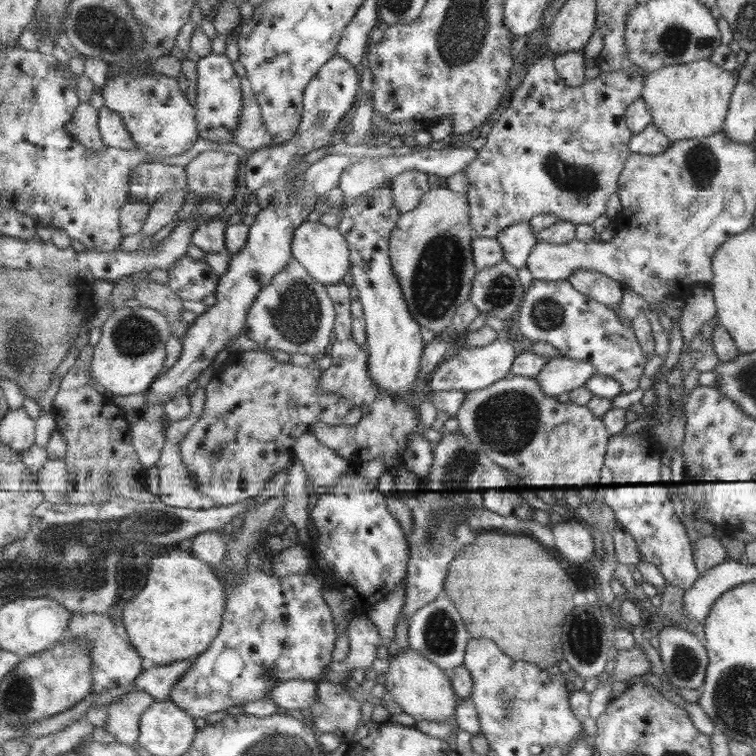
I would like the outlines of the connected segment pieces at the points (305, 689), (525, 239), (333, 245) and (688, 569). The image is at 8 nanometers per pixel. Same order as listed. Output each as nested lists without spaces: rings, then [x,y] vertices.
[[[295,679],[276,687],[270,692],[270,699],[286,710],[311,708],[318,701],[318,682]]]
[[[528,221],[505,228],[496,238],[505,251],[504,260],[518,269],[526,266],[528,256],[532,254],[533,247],[537,244],[536,236]]]
[[[305,221],[295,232],[293,240],[293,257],[297,259],[309,274],[325,284],[339,284],[343,280],[349,280],[352,261],[350,260],[349,244],[345,240],[344,233],[338,227],[326,226],[321,222]]]
[[[643,520],[633,522],[635,528],[639,524],[639,554],[645,562],[650,562],[659,570],[665,583],[677,586],[685,592],[696,582],[699,572],[693,564],[692,550],[686,535],[685,527],[680,520]]]

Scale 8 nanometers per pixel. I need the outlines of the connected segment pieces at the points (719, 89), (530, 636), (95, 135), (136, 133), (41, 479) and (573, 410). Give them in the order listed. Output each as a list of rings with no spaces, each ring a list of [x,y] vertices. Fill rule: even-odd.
[[[709,59],[664,66],[645,74],[640,97],[647,106],[652,124],[671,143],[719,133],[737,81],[735,72],[723,70]]]
[[[479,531],[476,540],[462,548],[460,555],[452,560],[445,587],[444,594],[457,606],[468,632],[473,632],[472,638],[497,640],[497,645],[513,660],[533,662],[545,669],[564,660],[559,650],[560,628],[573,609],[571,596],[575,584],[567,578],[559,562],[533,539]]]
[[[89,102],[81,103],[74,113],[68,132],[87,149],[101,151],[106,145],[99,131],[99,120],[99,109],[93,108]]]
[[[160,73],[141,78],[117,75],[115,78],[109,77],[100,91],[105,105],[123,119],[127,130],[133,135],[133,141],[137,143],[137,149],[149,155],[175,158],[191,150],[200,137],[196,105],[181,91],[176,77]]]
[[[63,458],[61,460],[48,459],[37,475],[38,489],[45,501],[53,504],[68,502],[66,494],[70,490],[70,470]]]
[[[511,372],[505,379],[499,380],[499,382],[484,390],[466,393],[466,399],[462,402],[459,412],[455,417],[458,420],[460,433],[465,436],[471,444],[474,444],[479,450],[485,452],[485,454],[487,454],[491,460],[499,464],[499,466],[502,466],[506,470],[510,470],[516,474],[519,479],[522,479],[525,482],[525,489],[538,490],[545,488],[552,489],[554,487],[562,489],[569,487],[580,489],[581,487],[598,486],[600,468],[606,451],[606,442],[609,438],[604,424],[601,422],[600,418],[593,416],[593,413],[586,405],[581,406],[569,400],[558,402],[555,396],[545,396],[544,390],[541,390],[540,382],[535,381],[533,377],[517,376]]]

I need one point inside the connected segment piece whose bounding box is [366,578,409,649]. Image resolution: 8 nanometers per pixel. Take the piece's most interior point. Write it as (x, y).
(385, 614)

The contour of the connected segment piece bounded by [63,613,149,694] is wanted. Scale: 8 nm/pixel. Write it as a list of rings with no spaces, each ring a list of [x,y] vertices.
[[[79,614],[73,615],[70,636],[63,639],[88,638],[93,645],[93,694],[119,687],[128,687],[140,678],[140,674],[149,663],[141,657],[133,643],[123,640],[115,632],[115,624],[108,614]]]

